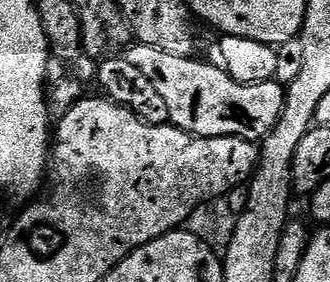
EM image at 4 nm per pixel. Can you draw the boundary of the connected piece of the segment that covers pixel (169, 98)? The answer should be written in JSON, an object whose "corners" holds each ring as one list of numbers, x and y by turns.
{"corners":[[136,43,124,53,128,63,143,72,166,99,167,120,171,126,194,136,238,136,256,143,275,127,283,111,285,86,274,80,260,84,240,84,217,64,210,65,198,57,169,54,154,46]]}

